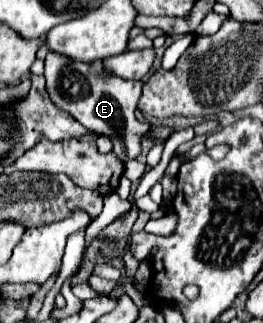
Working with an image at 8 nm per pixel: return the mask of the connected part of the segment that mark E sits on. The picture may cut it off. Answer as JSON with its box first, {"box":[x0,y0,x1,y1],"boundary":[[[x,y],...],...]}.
{"box":[45,52,149,162],"boundary":[[[47,52],[45,58],[45,80],[47,80],[47,94],[51,102],[73,116],[77,122],[81,122],[85,128],[105,134],[113,142],[113,152],[121,162],[133,160],[141,152],[141,140],[143,134],[149,132],[149,124],[141,124],[135,118],[137,102],[141,98],[141,80],[123,80],[115,74],[107,72],[103,66],[103,60],[99,62],[75,62],[69,58],[63,58],[61,54]]]}

